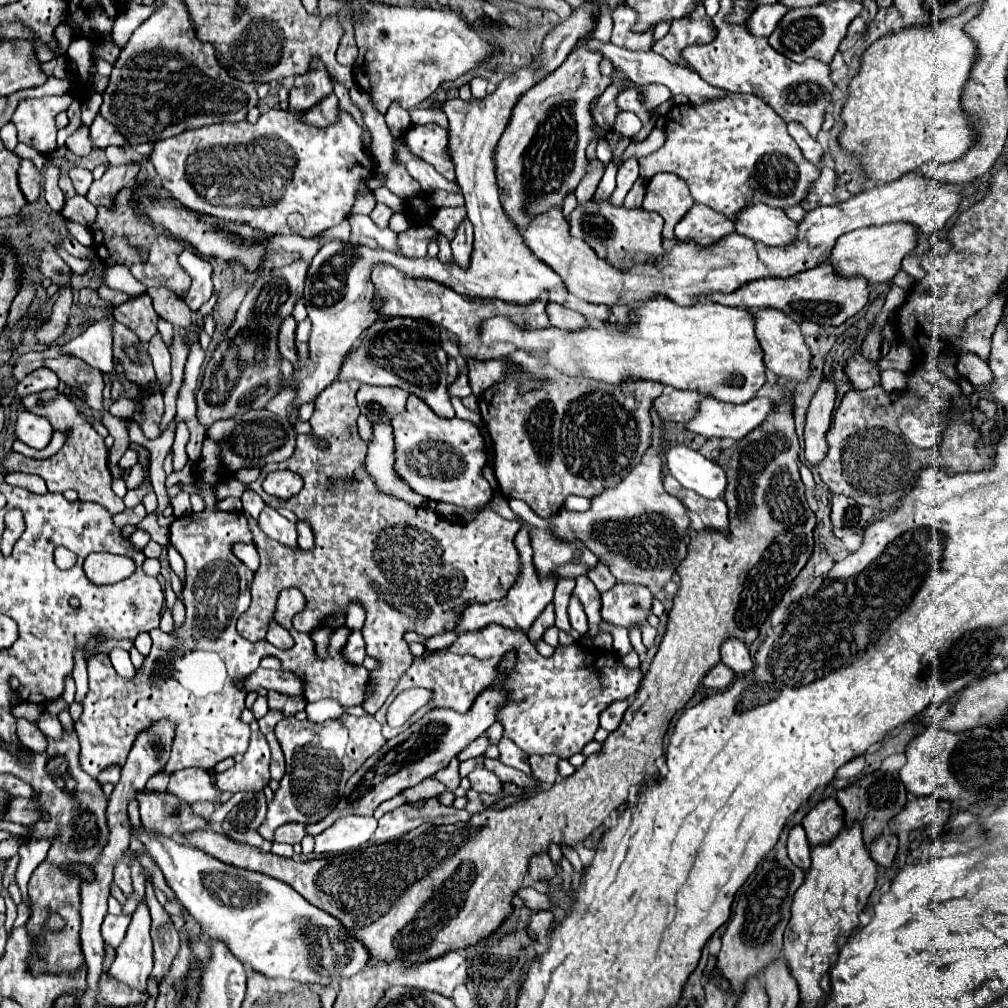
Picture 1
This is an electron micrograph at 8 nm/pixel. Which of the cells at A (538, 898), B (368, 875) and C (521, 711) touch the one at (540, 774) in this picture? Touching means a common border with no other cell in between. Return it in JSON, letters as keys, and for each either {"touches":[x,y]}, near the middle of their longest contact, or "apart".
{"A":"apart","B":{"touches":[552,785]},"C":{"touches":[545,754]}}

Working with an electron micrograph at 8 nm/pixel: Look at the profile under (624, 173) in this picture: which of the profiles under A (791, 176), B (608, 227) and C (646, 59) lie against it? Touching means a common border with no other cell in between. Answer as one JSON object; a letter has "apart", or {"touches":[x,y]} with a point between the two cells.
{"A":{"touches":[639,167]},"B":{"touches":[614,204]},"C":"apart"}

